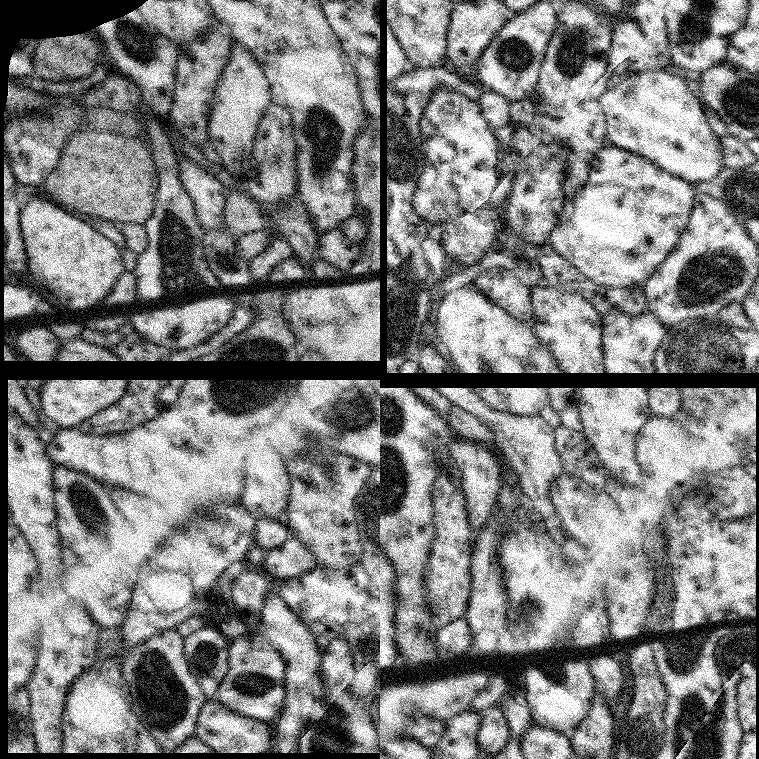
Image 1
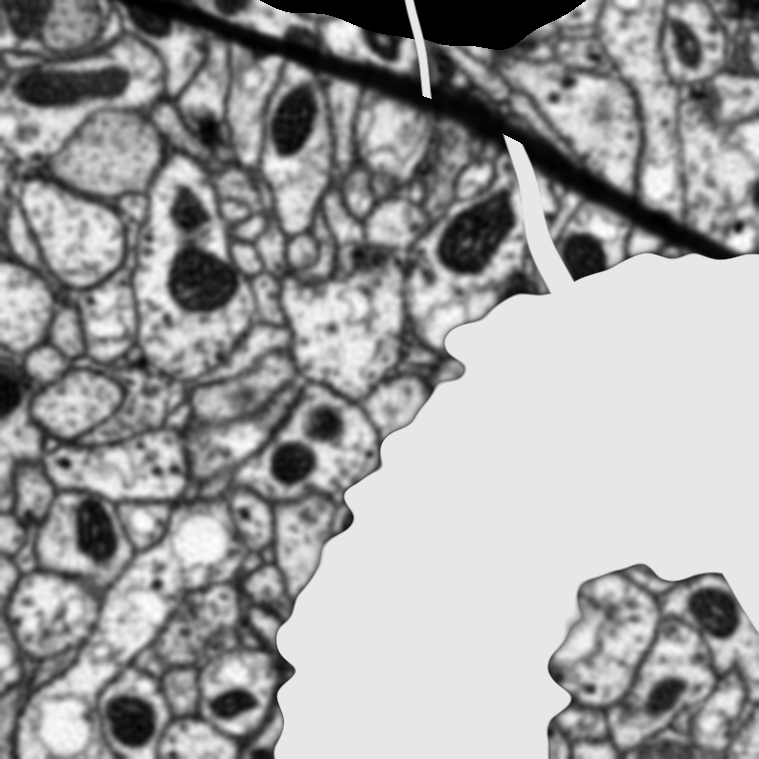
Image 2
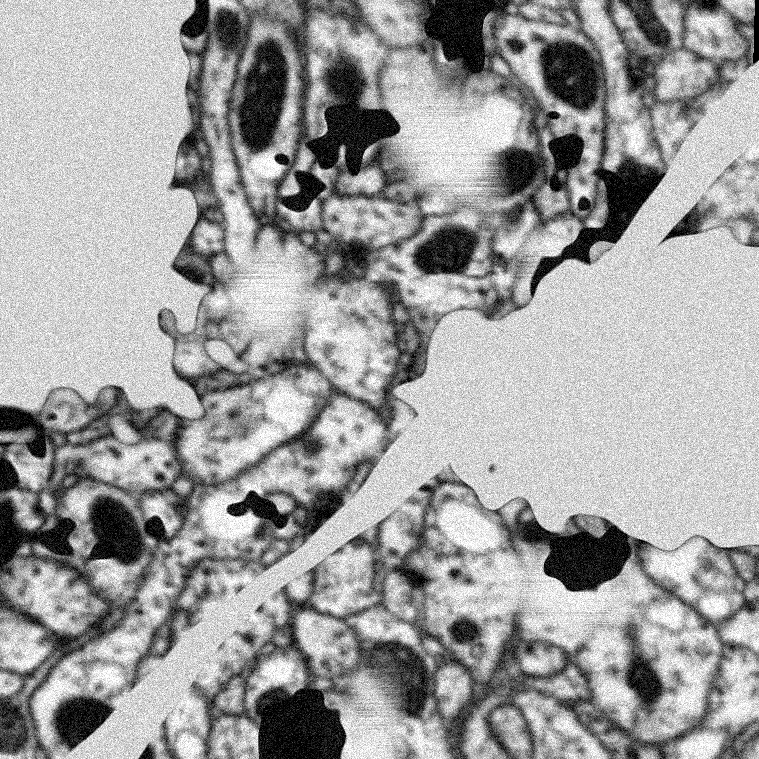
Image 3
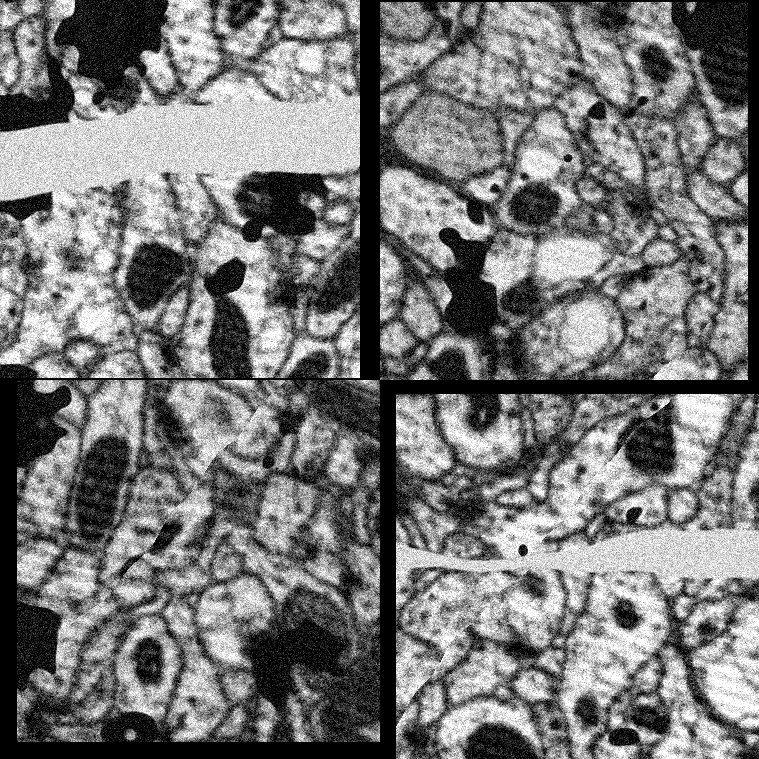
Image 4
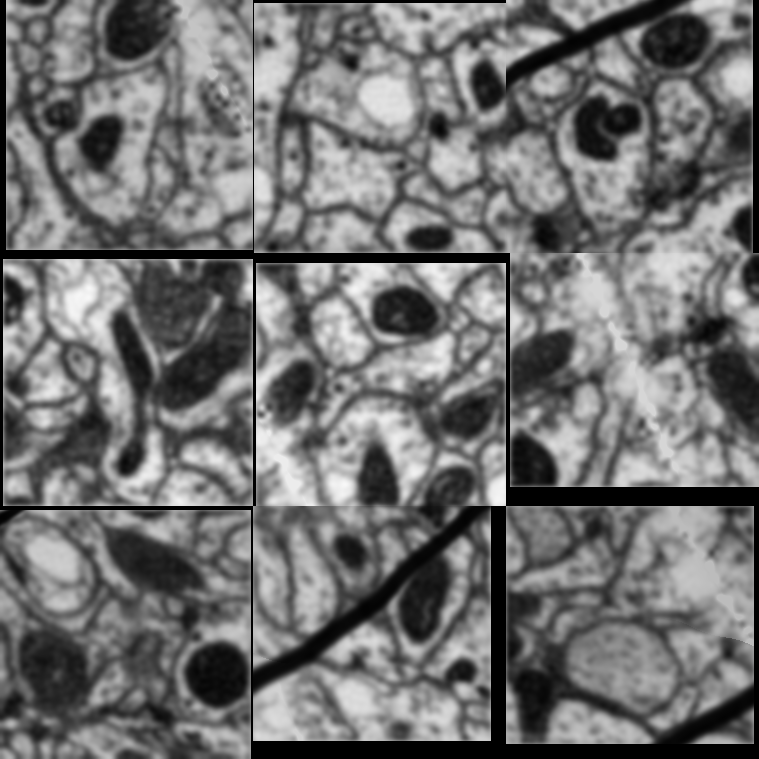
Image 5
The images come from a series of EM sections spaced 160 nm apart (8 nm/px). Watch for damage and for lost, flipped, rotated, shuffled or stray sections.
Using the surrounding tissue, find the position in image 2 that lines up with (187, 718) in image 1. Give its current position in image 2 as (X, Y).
(155, 737)

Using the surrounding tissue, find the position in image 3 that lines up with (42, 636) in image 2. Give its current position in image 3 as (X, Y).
(69, 606)

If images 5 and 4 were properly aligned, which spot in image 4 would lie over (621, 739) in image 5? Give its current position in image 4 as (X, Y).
(442, 204)

